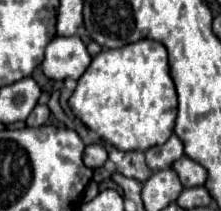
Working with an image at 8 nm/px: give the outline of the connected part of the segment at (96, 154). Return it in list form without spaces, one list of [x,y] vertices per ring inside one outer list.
[[[89,145],[89,147],[85,147],[83,163],[89,169],[99,169],[99,167],[103,167],[105,161],[107,161],[107,151],[105,151],[103,145]]]

